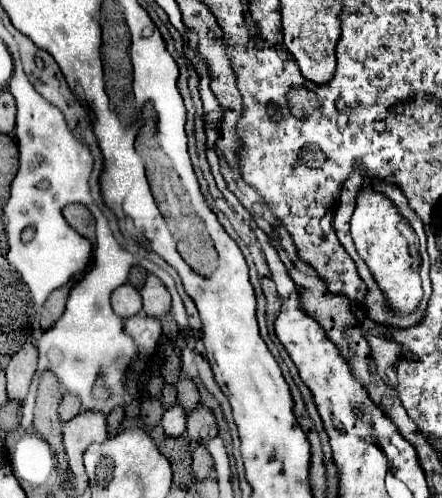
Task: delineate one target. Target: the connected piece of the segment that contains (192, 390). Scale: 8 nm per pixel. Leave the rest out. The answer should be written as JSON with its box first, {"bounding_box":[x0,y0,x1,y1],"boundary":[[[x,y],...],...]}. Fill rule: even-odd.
{"bounding_box":[177,379,199,413],"boundary":[[[179,379],[177,383],[177,399],[179,399],[179,405],[185,407],[187,413],[191,413],[191,409],[195,409],[195,405],[199,405],[199,391],[197,391],[197,385],[191,381],[191,379]]]}

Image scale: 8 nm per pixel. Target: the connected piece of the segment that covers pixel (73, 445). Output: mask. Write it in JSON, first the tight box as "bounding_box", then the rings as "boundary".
{"bounding_box":[63,411,107,475],"boundary":[[[81,411],[71,421],[63,423],[63,443],[69,459],[69,469],[73,475],[85,475],[83,453],[91,441],[107,439],[105,413],[101,411]]]}

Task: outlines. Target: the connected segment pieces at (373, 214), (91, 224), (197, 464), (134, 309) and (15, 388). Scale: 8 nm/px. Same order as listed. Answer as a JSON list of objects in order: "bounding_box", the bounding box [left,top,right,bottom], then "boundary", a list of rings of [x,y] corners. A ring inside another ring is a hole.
[{"bounding_box":[351,185,423,313],"boundary":[[[363,185],[357,193],[357,207],[351,217],[351,237],[355,241],[357,253],[369,265],[383,293],[387,293],[387,301],[391,301],[391,309],[399,309],[399,313],[411,313],[411,309],[419,305],[423,297],[423,289],[421,289],[417,263],[409,253],[409,243],[397,229],[401,219],[403,219],[401,213],[397,211],[395,203],[387,195]]]},{"bounding_box":[63,203,95,237],"boundary":[[[81,203],[67,205],[63,209],[63,215],[73,225],[75,231],[83,233],[85,237],[95,237],[95,221],[93,221],[91,211],[85,205],[81,205]]]},{"bounding_box":[193,445,213,481],"boundary":[[[195,445],[193,449],[193,473],[197,481],[203,481],[213,471],[213,459],[205,445]]]},{"bounding_box":[111,283,141,319],"boundary":[[[123,283],[113,291],[111,305],[113,305],[115,313],[119,313],[123,319],[127,319],[141,311],[141,295],[131,283]]]},{"bounding_box":[7,343,37,401],"boundary":[[[25,343],[7,365],[7,393],[11,399],[23,401],[27,395],[29,383],[37,373],[37,347],[33,343]]]}]

